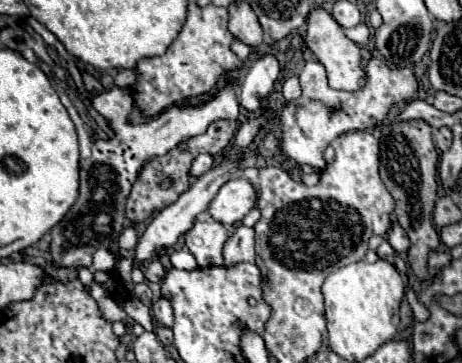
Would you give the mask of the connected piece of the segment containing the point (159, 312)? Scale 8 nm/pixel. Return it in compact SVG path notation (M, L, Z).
M161 298L161 300L153 302L151 312L153 312L153 318L157 320L157 324L173 328L173 310L171 310L171 302L167 298Z

